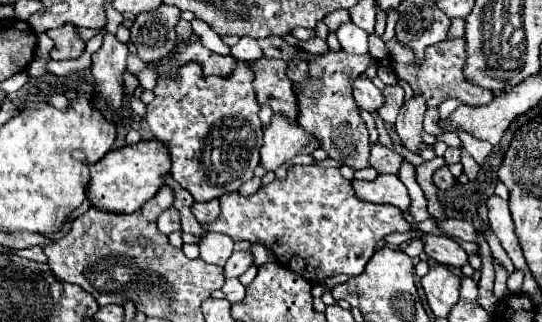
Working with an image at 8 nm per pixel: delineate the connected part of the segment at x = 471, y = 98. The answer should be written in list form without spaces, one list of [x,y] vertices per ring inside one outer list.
[[[395,36],[389,42],[385,42],[385,46],[389,50],[389,58],[391,58],[395,76],[399,80],[405,80],[413,88],[413,94],[421,94],[427,102],[427,108],[439,108],[447,98],[457,98],[467,106],[485,106],[485,104],[491,102],[493,92],[483,88],[483,86],[477,86],[477,84],[469,82],[463,74],[463,66],[465,66],[465,60],[467,60],[465,38],[451,38],[451,40],[447,38],[443,42],[437,42],[437,44],[429,46],[425,50],[425,58],[423,58],[421,64],[415,62],[413,50],[409,46],[403,46]]]

